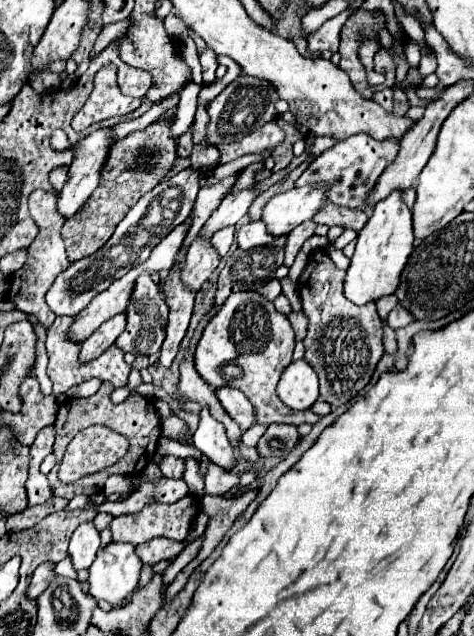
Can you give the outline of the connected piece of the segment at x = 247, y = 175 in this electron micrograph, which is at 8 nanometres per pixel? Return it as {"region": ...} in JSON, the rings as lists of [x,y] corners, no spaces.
{"region":[[[263,161],[253,163],[253,165],[249,165],[245,171],[241,171],[239,181],[237,181],[237,185],[235,185],[231,191],[239,191],[239,189],[247,189],[247,187],[251,187],[251,185],[255,183],[253,177],[255,177],[255,173],[257,173],[259,169],[263,169]]]}

